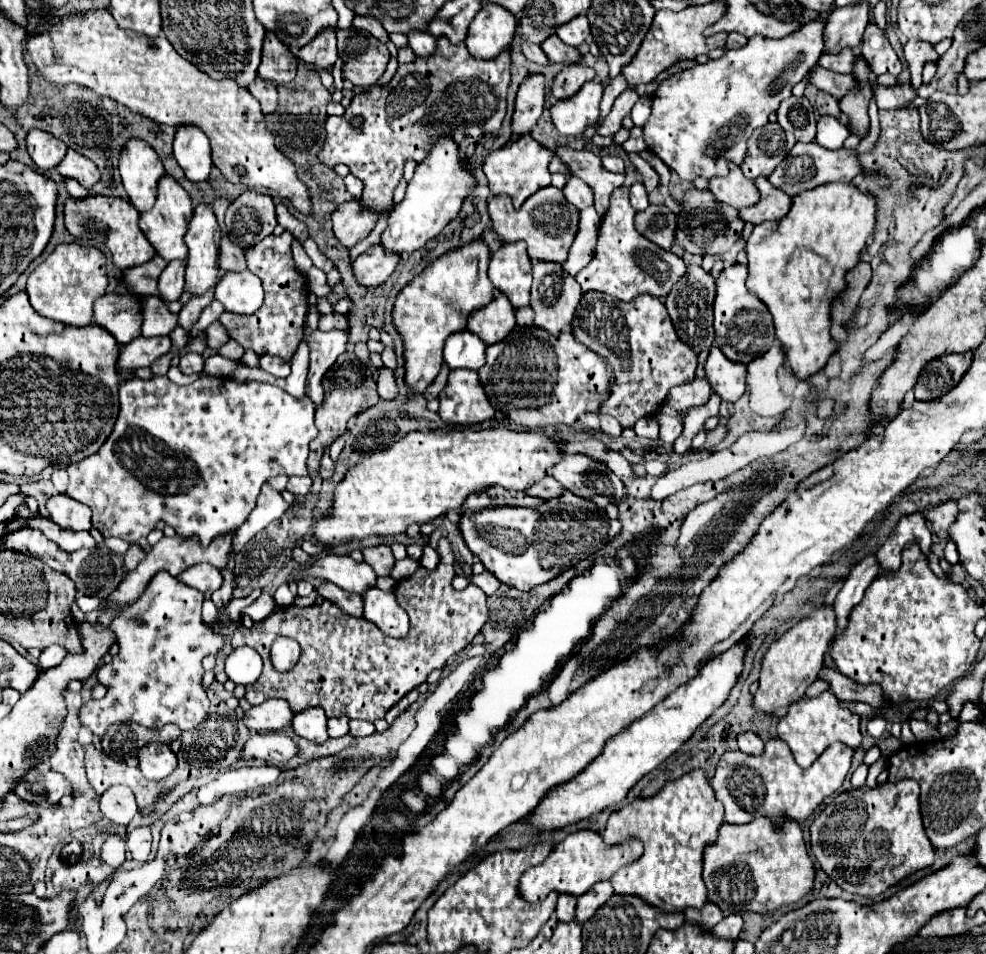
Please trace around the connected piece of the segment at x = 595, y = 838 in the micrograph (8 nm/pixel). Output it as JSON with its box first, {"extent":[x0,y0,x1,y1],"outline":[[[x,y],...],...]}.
{"extent":[519,829,643,901],"outline":[[[591,829],[575,831],[569,833],[559,845],[555,845],[551,855],[541,865],[535,865],[523,873],[523,877],[519,879],[519,893],[527,901],[543,901],[551,891],[571,893],[579,897],[585,891],[589,891],[595,883],[603,879],[611,879],[619,867],[639,859],[641,853],[643,853],[643,843],[635,837],[629,837],[619,845],[607,845],[597,831]]]}

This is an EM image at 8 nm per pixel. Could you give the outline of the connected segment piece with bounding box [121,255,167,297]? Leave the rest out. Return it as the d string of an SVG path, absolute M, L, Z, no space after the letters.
M155 255L151 261L123 271L121 285L127 291L133 291L139 297L143 297L143 295L159 295L157 293L157 279L159 279L161 271L165 269L165 265L167 265L167 261L163 261L161 257Z

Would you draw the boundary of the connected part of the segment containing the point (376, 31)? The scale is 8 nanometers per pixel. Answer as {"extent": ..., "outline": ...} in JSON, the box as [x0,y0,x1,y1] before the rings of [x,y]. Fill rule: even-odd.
{"extent":[353,15,389,43],"outline":[[[355,15],[355,17],[353,17],[353,27],[361,27],[361,29],[371,31],[373,37],[377,37],[377,39],[383,41],[383,43],[389,39],[389,35],[387,35],[387,31],[383,29],[381,21],[379,21],[377,17],[373,17],[373,15]]]}

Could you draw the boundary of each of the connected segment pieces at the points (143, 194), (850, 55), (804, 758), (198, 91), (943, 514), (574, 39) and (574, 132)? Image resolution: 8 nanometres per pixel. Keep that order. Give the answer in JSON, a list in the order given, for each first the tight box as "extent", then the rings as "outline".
[{"extent":[119,141,165,211],"outline":[[[129,141],[121,153],[119,173],[129,201],[139,211],[151,209],[157,197],[157,183],[165,175],[157,153],[145,141]]]},{"extent":[819,47,855,73],"outline":[[[851,47],[841,49],[839,53],[823,53],[819,59],[819,65],[829,69],[829,71],[837,71],[837,73],[851,73],[853,69],[853,59],[855,59],[855,51]]]},{"extent":[777,691,861,767],"outline":[[[823,691],[817,697],[803,697],[801,701],[795,701],[795,705],[789,707],[787,715],[779,719],[777,737],[783,739],[791,747],[795,761],[799,765],[809,767],[835,741],[843,741],[849,747],[857,749],[859,743],[861,743],[859,717],[853,715],[849,709],[841,707],[839,699],[833,693]]]},{"extent":[25,11,309,213],"outline":[[[109,11],[65,15],[49,31],[25,41],[37,73],[53,85],[77,83],[97,95],[111,97],[133,113],[165,125],[197,125],[209,137],[213,165],[231,183],[263,185],[293,199],[301,213],[309,213],[307,187],[297,179],[293,163],[275,147],[267,131],[259,101],[231,79],[215,81],[187,63],[165,37],[147,37],[119,29]]]},{"extent":[923,499,957,539],"outline":[[[947,499],[947,501],[941,501],[929,509],[923,511],[925,519],[931,523],[931,529],[933,533],[939,537],[939,539],[947,539],[947,529],[949,525],[955,521],[957,517],[957,503],[953,499]]]},{"extent":[555,15,589,47],"outline":[[[579,15],[579,17],[575,17],[575,21],[569,21],[567,25],[559,25],[559,27],[555,29],[555,33],[559,35],[559,39],[561,39],[563,43],[567,43],[567,45],[571,45],[571,47],[577,47],[577,45],[581,45],[581,43],[587,39],[587,35],[589,35],[589,21],[587,21],[585,15]]]},{"extent":[551,81,603,137],"outline":[[[589,81],[575,93],[575,97],[557,101],[551,107],[551,121],[555,129],[565,137],[577,137],[587,125],[599,117],[599,101],[603,95],[603,85]]]}]

